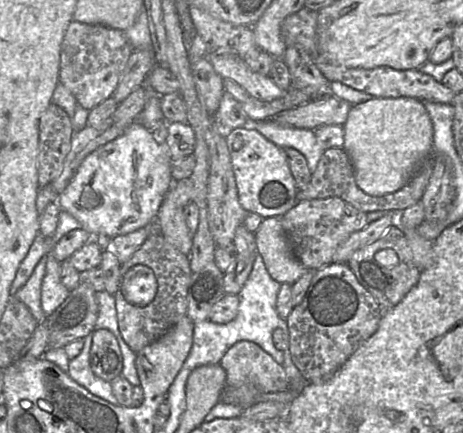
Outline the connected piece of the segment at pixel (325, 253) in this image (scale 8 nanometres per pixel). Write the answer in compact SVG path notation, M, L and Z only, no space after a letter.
M338 197L299 202L281 219L295 258L307 269L316 271L332 263L337 248L354 232L362 230L370 222L367 213Z

